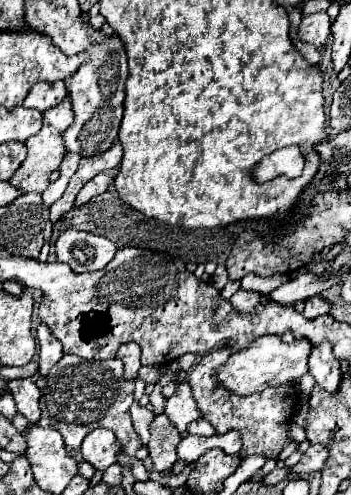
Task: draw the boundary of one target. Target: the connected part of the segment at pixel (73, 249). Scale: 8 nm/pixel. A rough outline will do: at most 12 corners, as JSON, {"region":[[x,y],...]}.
{"region":[[69,228],[57,238],[59,262],[83,274],[105,268],[117,246]]}

